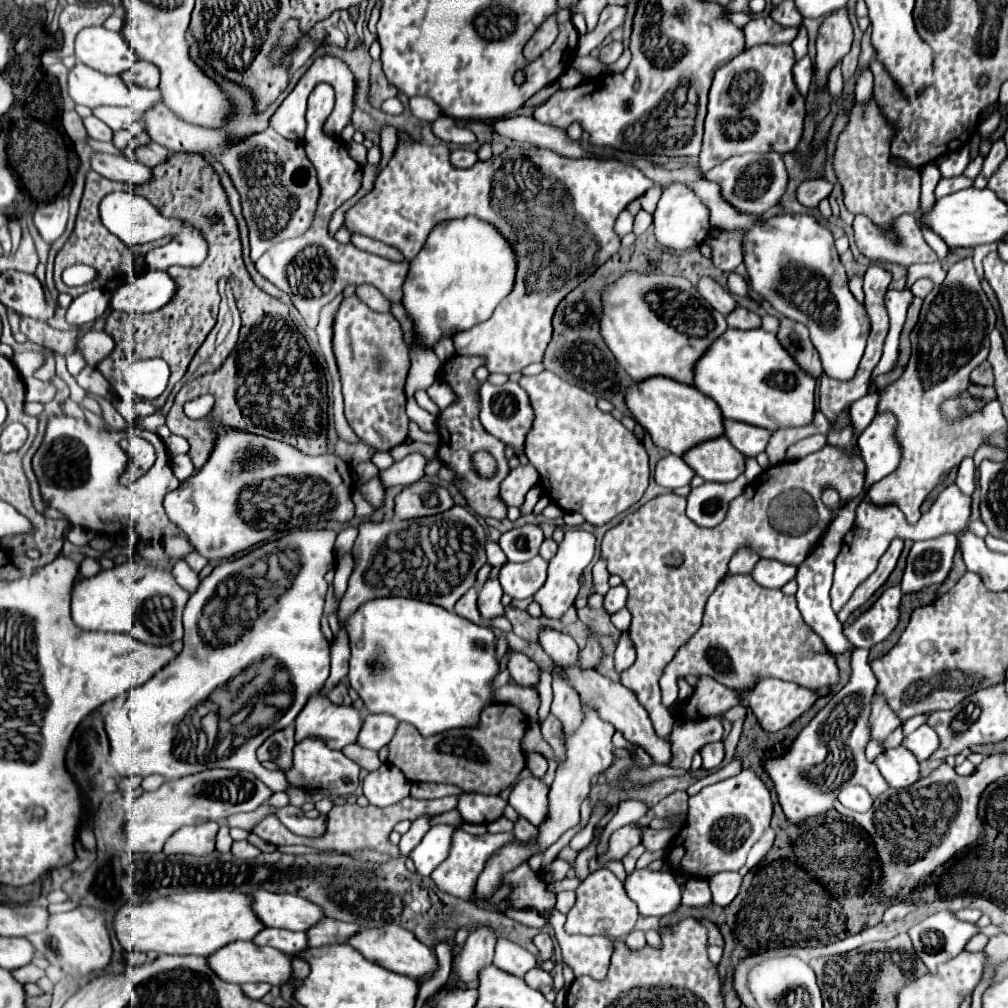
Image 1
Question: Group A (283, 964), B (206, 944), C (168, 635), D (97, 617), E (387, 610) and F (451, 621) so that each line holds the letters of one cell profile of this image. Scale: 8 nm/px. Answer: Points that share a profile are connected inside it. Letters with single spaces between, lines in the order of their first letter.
A
B
C D
E F

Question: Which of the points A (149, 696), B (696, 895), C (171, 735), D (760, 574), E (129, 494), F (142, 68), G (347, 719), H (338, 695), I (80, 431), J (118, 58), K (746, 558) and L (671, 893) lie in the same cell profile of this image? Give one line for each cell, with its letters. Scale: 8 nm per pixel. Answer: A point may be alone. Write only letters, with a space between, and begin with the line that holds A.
A C
B
D
E I
F
G
H
J
K
L

